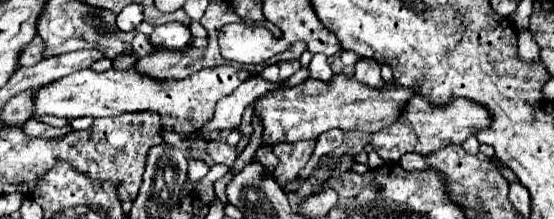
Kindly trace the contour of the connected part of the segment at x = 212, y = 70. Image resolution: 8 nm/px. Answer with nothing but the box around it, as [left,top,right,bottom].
[34,65,254,133]

